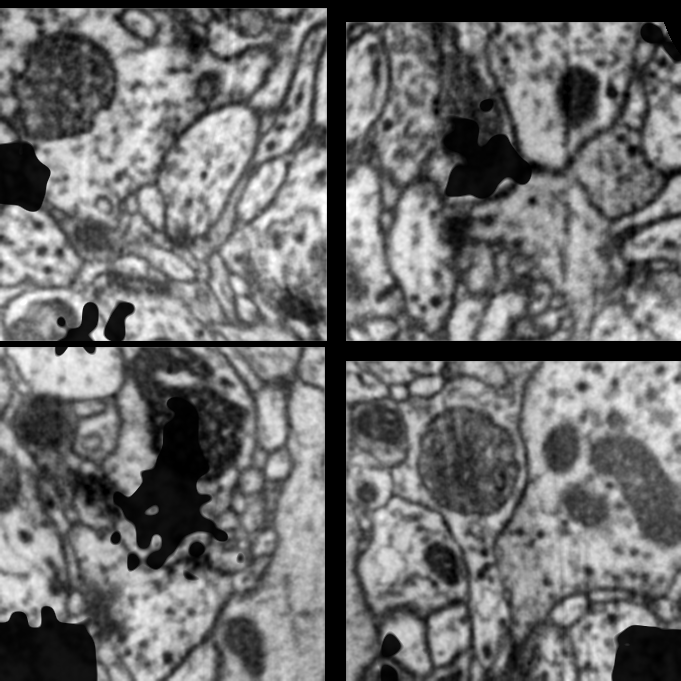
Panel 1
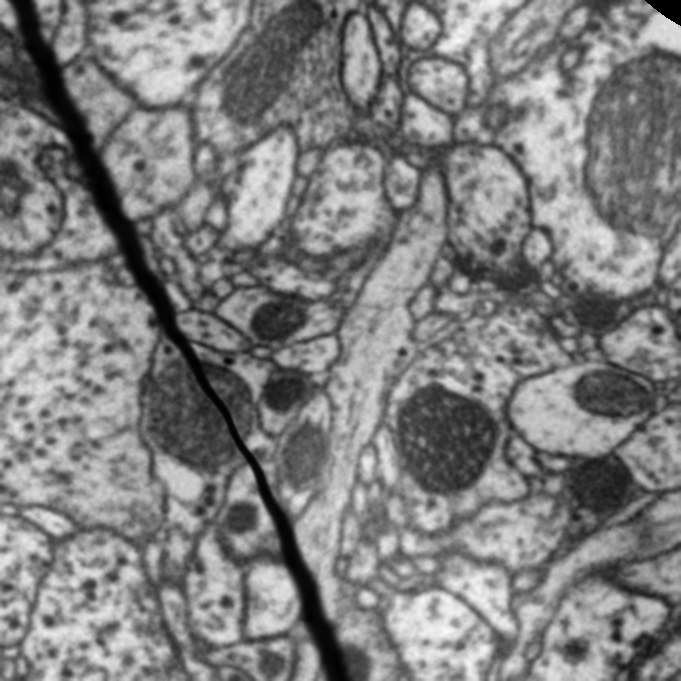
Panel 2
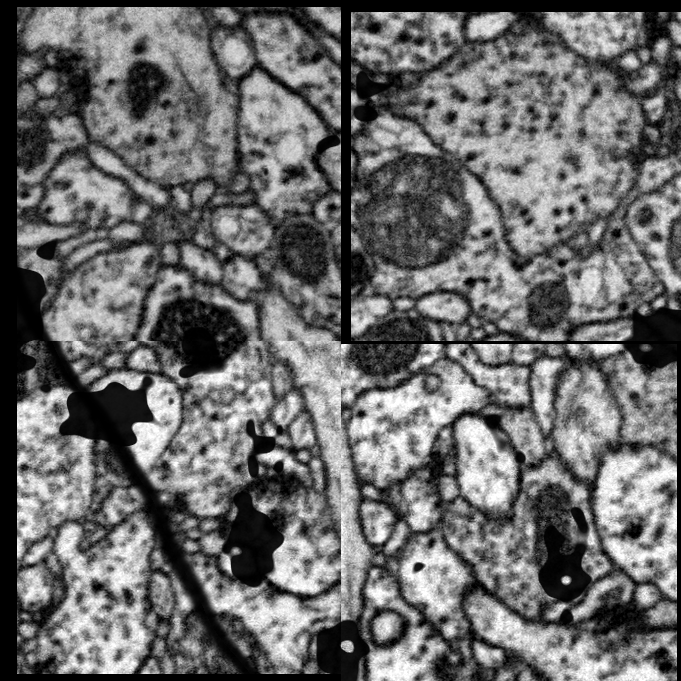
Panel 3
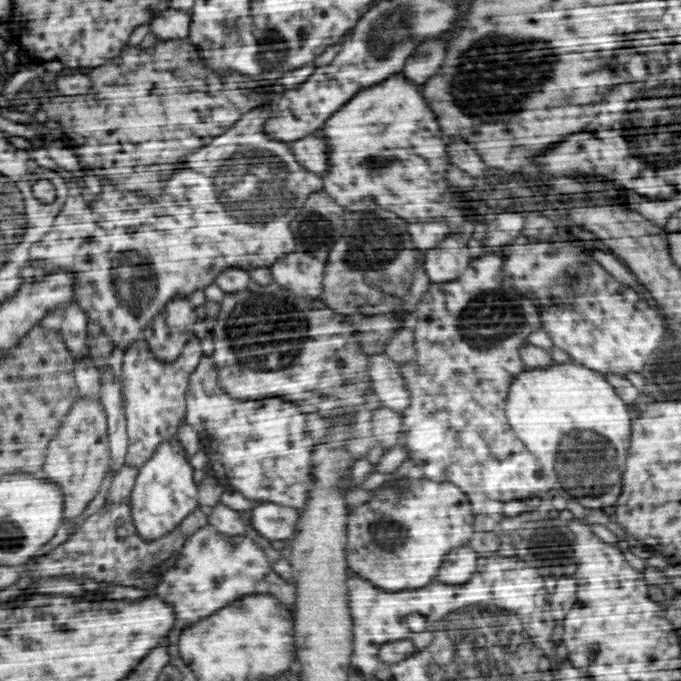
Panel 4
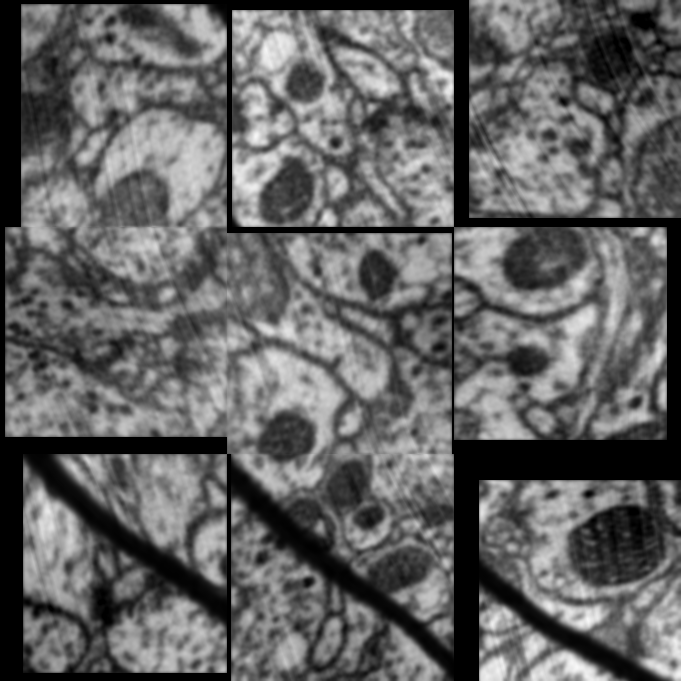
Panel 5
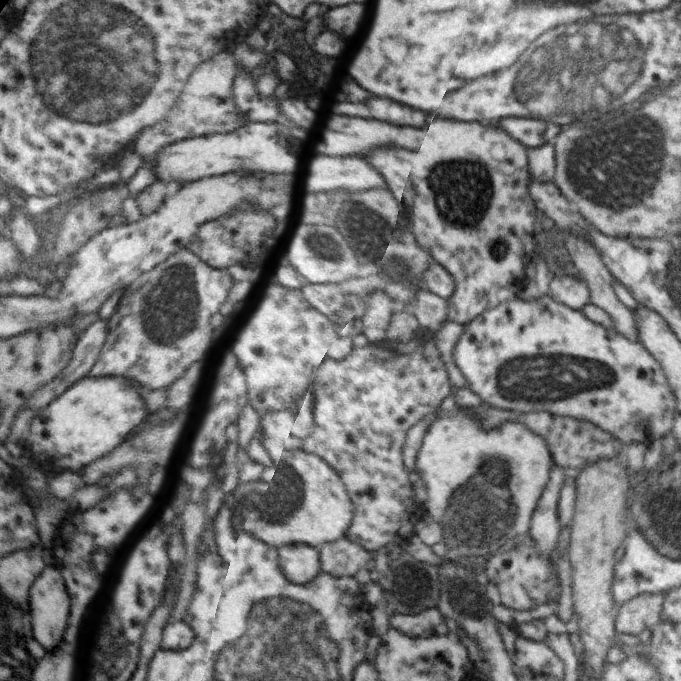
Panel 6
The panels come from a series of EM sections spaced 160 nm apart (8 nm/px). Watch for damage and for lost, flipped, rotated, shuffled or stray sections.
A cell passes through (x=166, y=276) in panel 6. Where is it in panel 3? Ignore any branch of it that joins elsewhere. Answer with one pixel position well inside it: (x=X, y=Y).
(x=508, y=385)

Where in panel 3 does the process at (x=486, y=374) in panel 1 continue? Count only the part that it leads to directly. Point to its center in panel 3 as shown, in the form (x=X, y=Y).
(x=448, y=307)

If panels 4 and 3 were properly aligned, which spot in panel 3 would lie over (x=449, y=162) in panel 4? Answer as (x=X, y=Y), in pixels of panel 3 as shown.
(x=227, y=174)

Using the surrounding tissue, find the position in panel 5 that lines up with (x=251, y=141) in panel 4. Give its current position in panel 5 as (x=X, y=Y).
(x=384, y=385)

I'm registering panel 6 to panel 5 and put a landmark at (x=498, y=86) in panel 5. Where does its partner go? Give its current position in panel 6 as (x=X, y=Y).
(x=492, y=667)

